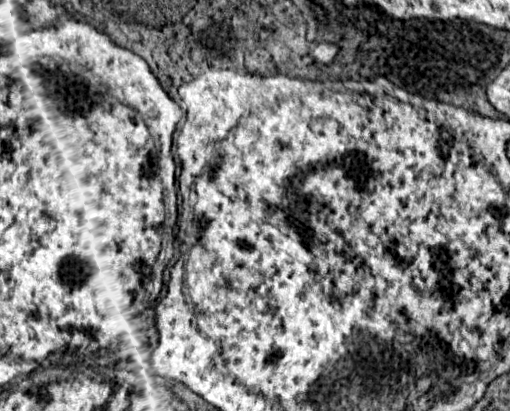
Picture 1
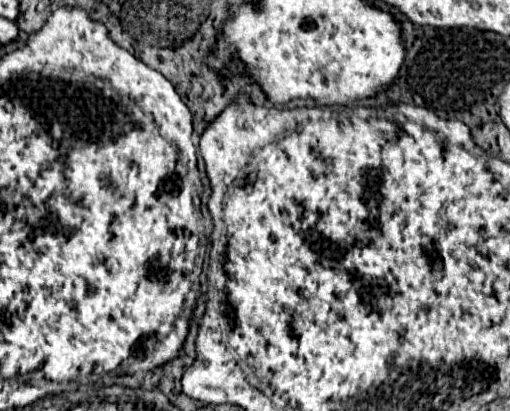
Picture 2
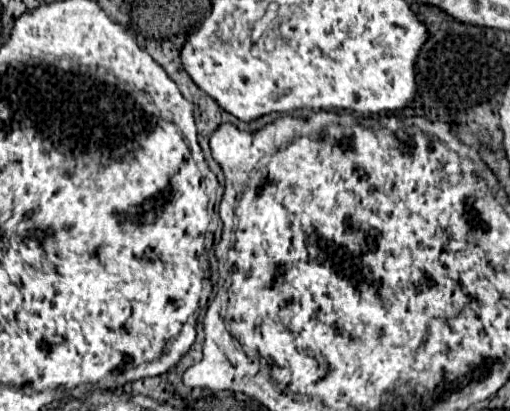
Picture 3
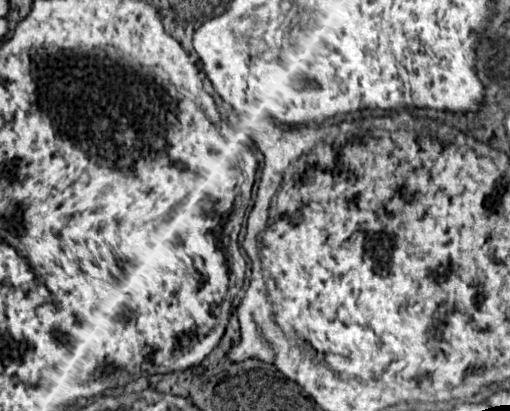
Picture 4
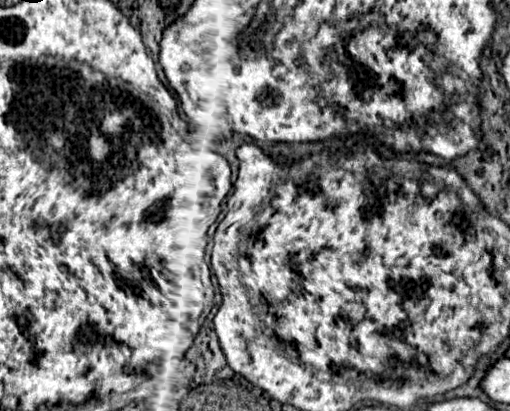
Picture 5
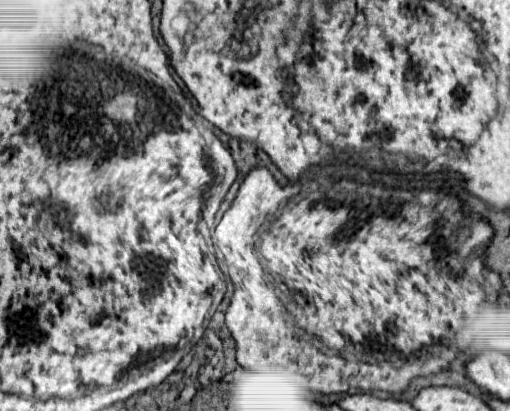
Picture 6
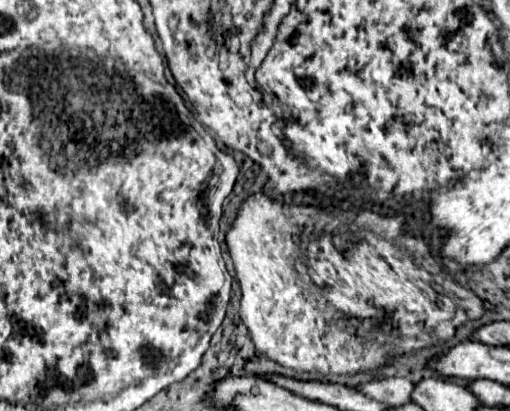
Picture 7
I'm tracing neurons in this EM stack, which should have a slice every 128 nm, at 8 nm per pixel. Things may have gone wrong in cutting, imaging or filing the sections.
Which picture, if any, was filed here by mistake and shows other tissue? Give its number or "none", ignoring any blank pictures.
none

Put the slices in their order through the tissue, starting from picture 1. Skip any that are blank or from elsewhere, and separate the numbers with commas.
1, 2, 3, 4, 5, 6, 7

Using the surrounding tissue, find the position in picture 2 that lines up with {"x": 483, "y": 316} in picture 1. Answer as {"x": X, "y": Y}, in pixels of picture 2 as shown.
{"x": 504, "y": 327}

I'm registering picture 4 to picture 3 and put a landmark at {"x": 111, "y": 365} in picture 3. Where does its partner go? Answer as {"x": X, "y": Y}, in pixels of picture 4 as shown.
{"x": 140, "y": 352}

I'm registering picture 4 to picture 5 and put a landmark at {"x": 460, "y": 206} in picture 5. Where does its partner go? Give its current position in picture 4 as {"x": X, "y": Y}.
{"x": 493, "y": 191}

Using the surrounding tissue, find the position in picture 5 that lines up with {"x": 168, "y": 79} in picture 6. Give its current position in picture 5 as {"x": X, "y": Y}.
{"x": 163, "y": 94}

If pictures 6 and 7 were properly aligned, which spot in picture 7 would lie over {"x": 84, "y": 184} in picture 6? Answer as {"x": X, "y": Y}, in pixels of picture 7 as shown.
{"x": 85, "y": 195}

